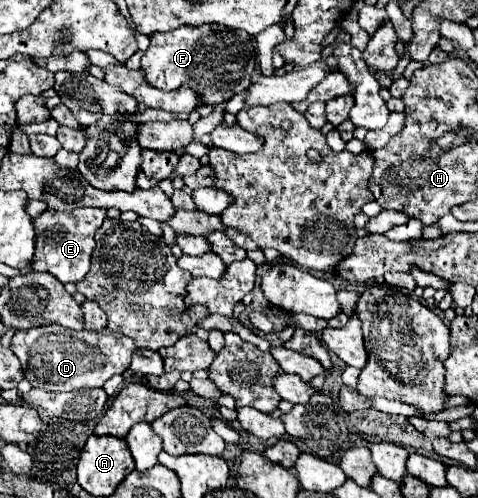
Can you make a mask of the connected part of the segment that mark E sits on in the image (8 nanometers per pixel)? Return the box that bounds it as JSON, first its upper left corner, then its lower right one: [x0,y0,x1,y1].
[31,208,105,282]

